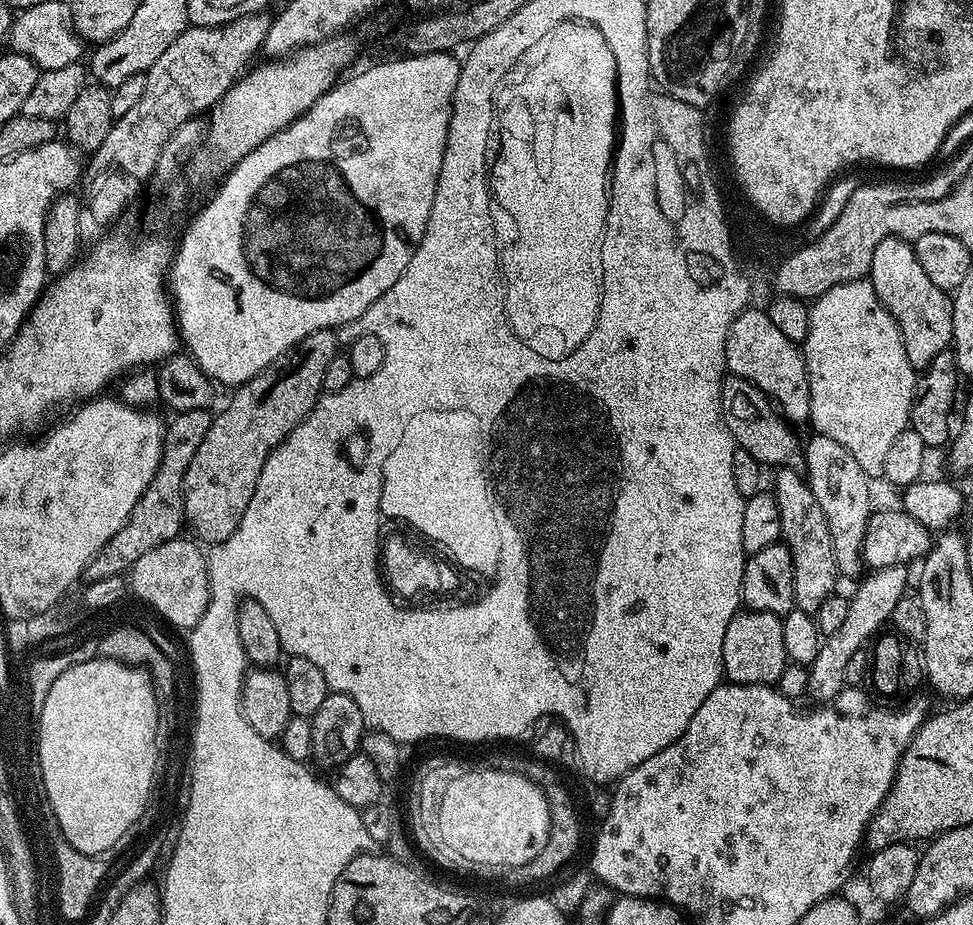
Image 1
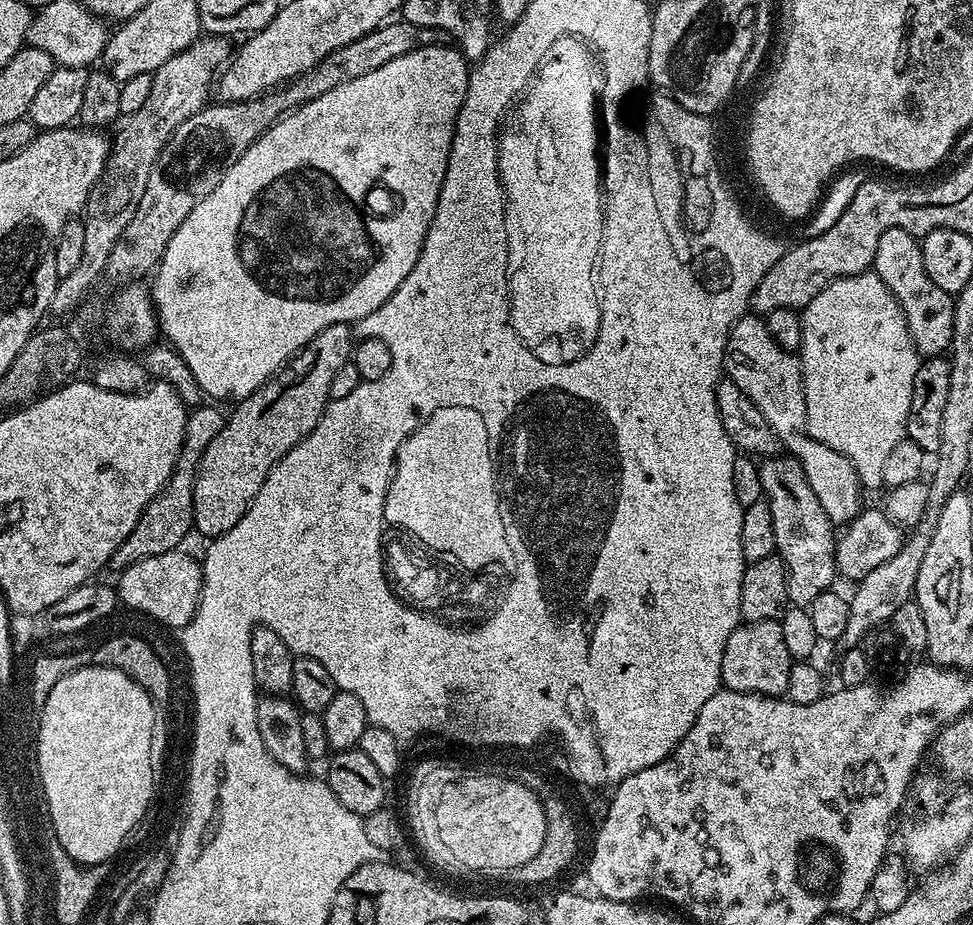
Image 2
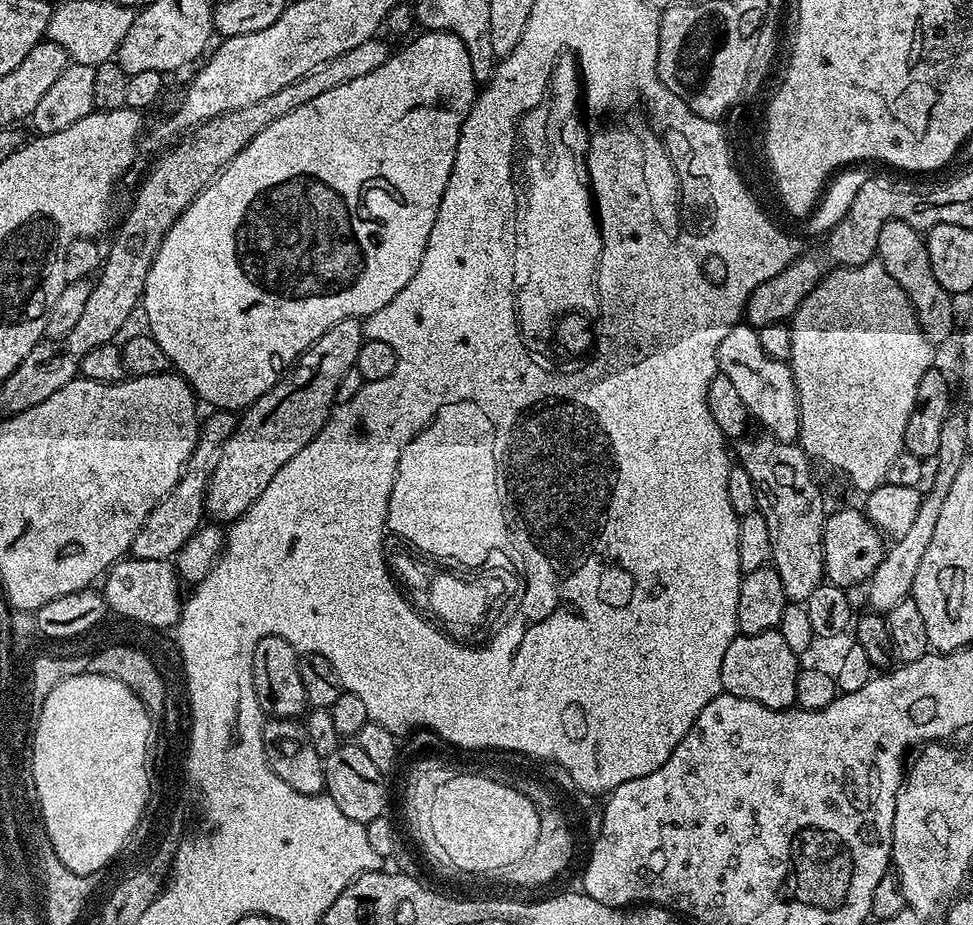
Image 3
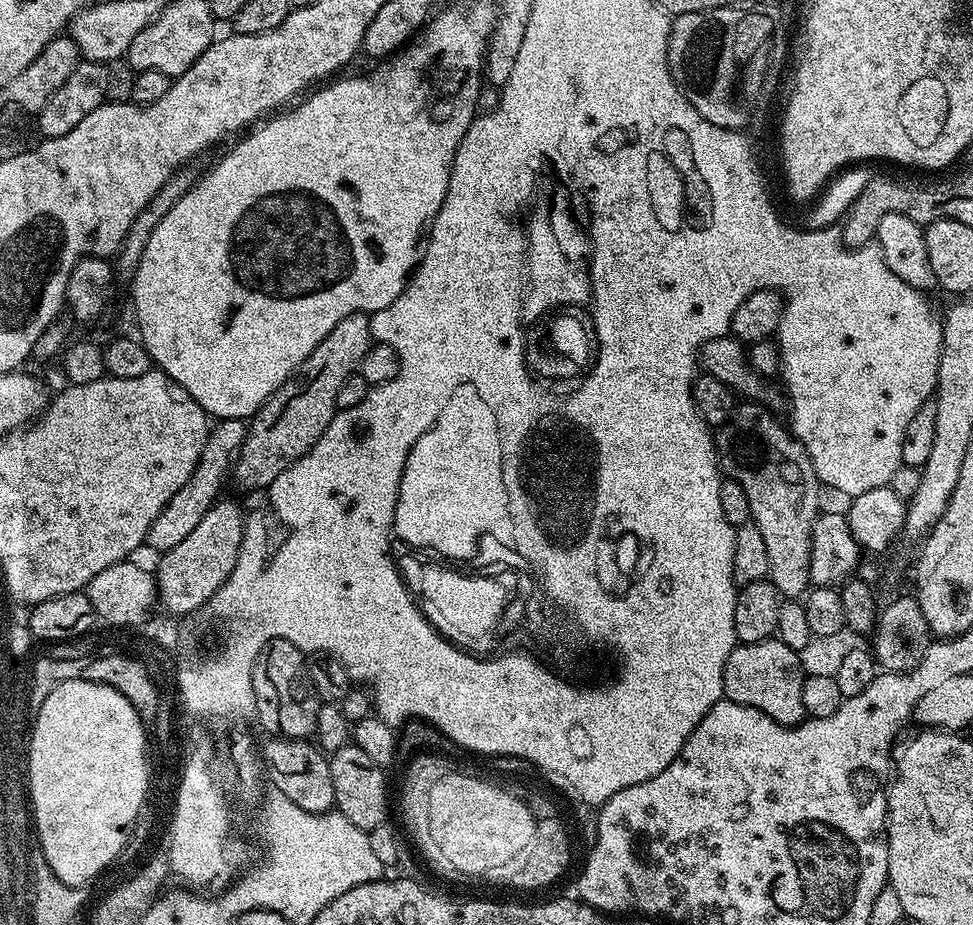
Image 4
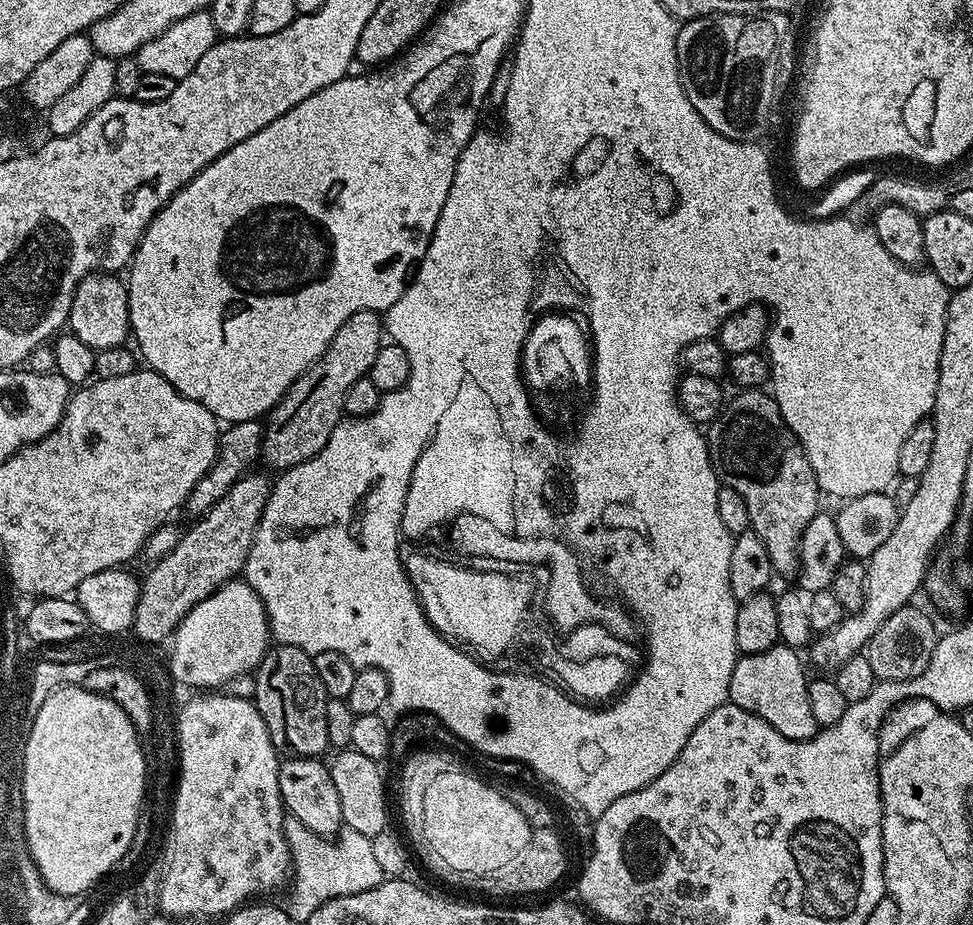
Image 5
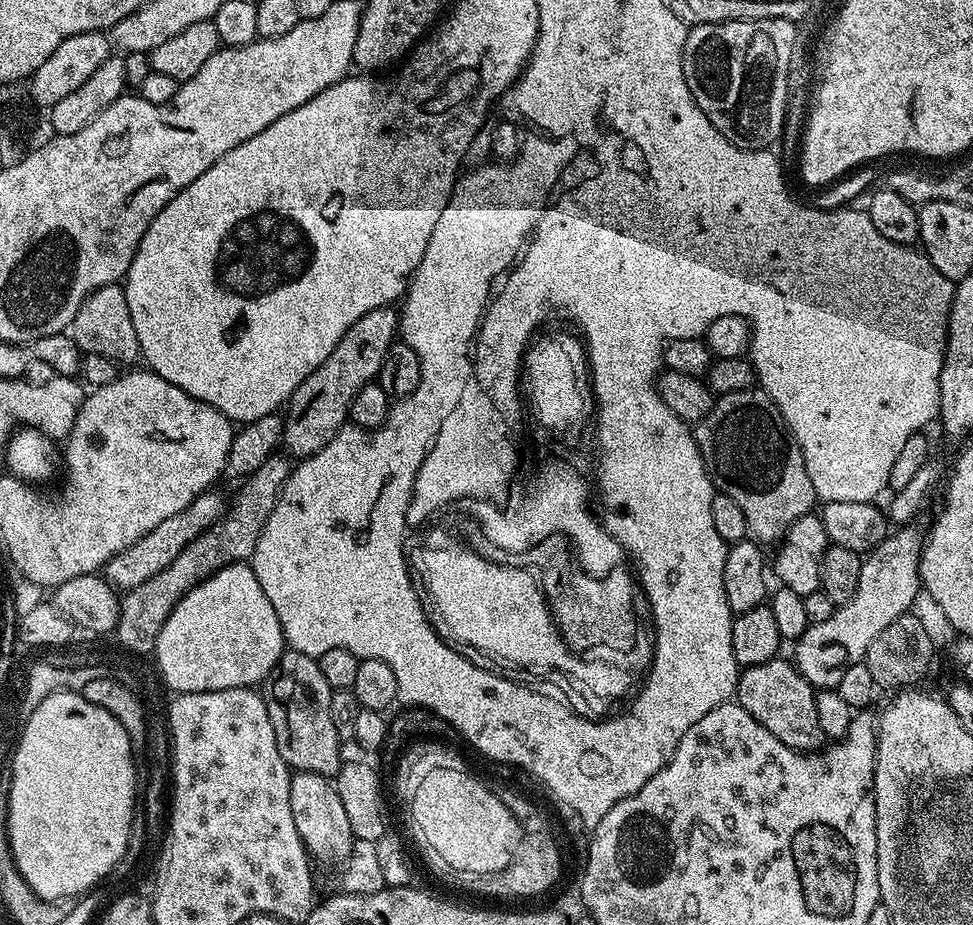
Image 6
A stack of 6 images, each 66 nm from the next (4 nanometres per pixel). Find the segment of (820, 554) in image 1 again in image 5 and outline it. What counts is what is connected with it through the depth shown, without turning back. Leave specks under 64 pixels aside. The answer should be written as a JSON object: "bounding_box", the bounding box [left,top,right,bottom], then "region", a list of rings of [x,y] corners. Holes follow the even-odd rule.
{"bounding_box":[707,390,822,577],"region":[[[740,390],[735,394],[737,396],[733,400],[731,397],[723,405],[720,415],[707,425],[708,456],[721,485],[742,494],[742,502],[746,502],[746,511],[750,513],[751,531],[762,538],[762,546],[766,546],[766,554],[770,554],[773,573],[777,577],[795,577],[800,566],[800,539],[806,526],[810,526],[810,518],[821,511],[822,493],[814,478],[808,455],[782,418],[775,395],[764,390]]]}

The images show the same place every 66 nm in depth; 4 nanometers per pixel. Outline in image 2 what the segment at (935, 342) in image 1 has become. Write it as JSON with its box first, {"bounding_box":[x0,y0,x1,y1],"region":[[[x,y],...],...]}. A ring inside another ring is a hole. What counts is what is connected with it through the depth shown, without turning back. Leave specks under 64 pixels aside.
{"bounding_box":[872,228,956,358],"region":[[[901,228],[886,230],[878,238],[872,268],[882,278],[882,282],[886,282],[890,294],[894,294],[902,306],[910,338],[921,357],[931,358],[947,353],[952,346],[956,301],[953,293],[930,282],[930,274],[926,274],[922,266],[920,240]]]}

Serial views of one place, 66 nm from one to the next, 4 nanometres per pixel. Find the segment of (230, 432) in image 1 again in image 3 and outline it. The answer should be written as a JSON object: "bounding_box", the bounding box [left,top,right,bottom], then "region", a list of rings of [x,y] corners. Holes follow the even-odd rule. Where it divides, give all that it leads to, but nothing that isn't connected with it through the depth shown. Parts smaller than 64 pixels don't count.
{"bounding_box":[204,318,365,521],"region":[[[342,318],[342,322],[334,322],[334,326],[330,326],[330,330],[315,340],[285,371],[273,388],[243,409],[208,482],[204,507],[213,521],[239,520],[262,490],[270,486],[270,478],[274,478],[274,474],[278,474],[278,470],[322,430],[336,404],[338,382],[342,382],[346,370],[355,368],[358,350],[365,339],[359,319]]]}

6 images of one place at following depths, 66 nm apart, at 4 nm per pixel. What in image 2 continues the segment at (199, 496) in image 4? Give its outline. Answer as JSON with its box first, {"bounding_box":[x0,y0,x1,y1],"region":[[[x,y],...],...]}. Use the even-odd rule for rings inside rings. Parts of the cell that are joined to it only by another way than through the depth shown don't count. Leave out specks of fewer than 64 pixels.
{"bounding_box":[110,406,226,570],"region":[[[196,406],[189,411],[182,450],[172,477],[168,479],[160,495],[154,497],[146,506],[146,510],[138,518],[132,533],[120,543],[118,550],[114,550],[110,564],[111,567],[116,567],[116,570],[129,568],[142,558],[154,558],[154,554],[177,551],[183,545],[180,543],[187,538],[188,531],[190,533],[193,531],[192,499],[194,498],[196,465],[199,464],[206,446],[210,446],[214,434],[222,430],[226,419],[225,413],[220,413],[218,409],[204,407]]]}

